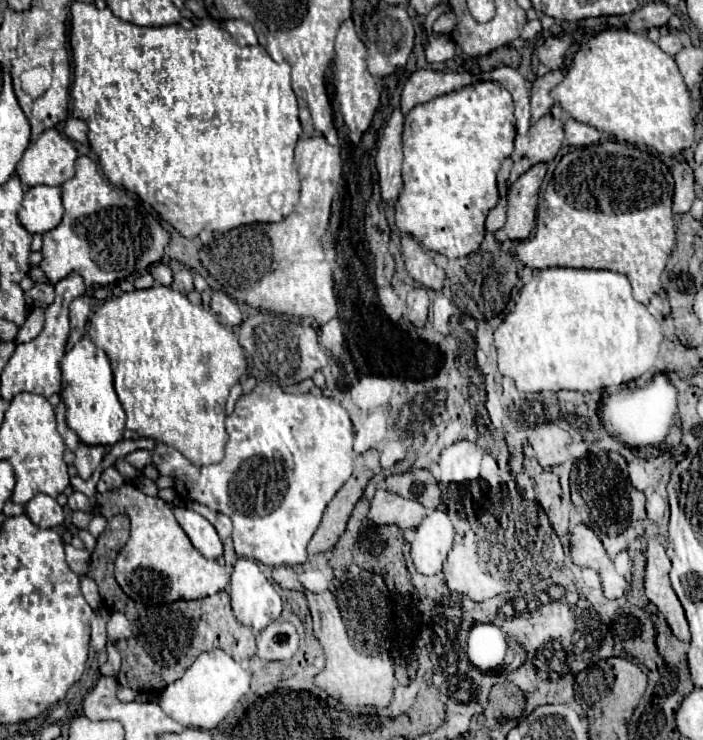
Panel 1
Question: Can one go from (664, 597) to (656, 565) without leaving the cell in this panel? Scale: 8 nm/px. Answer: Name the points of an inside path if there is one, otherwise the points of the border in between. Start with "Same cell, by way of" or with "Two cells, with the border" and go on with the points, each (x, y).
Same cell, by way of (656, 581)

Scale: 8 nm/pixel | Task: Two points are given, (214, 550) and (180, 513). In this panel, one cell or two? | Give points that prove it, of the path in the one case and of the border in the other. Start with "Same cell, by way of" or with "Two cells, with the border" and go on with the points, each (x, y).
Same cell, by way of (211, 550)

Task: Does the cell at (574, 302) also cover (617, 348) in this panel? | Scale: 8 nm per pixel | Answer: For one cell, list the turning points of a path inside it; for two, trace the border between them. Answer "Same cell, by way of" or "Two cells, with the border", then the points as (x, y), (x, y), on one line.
Same cell, by way of (596, 321)

